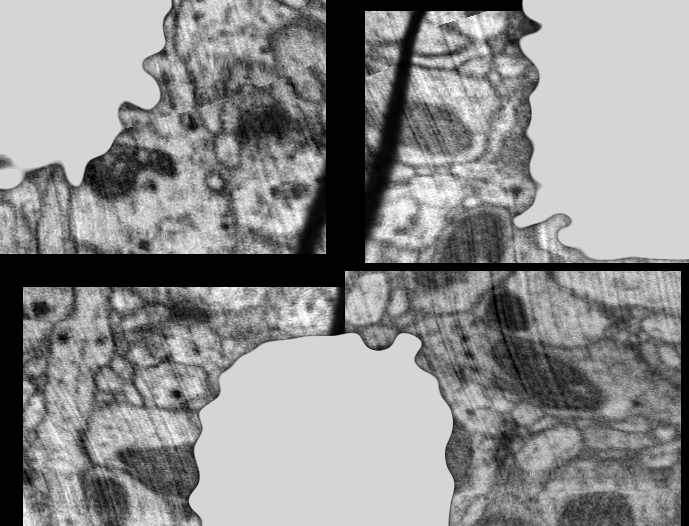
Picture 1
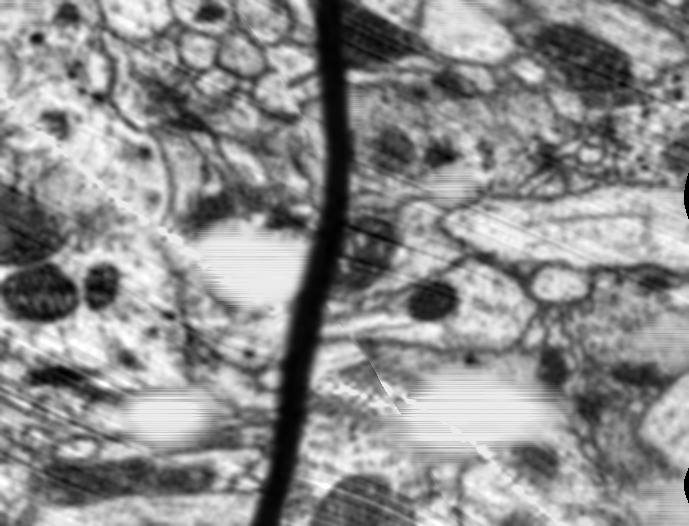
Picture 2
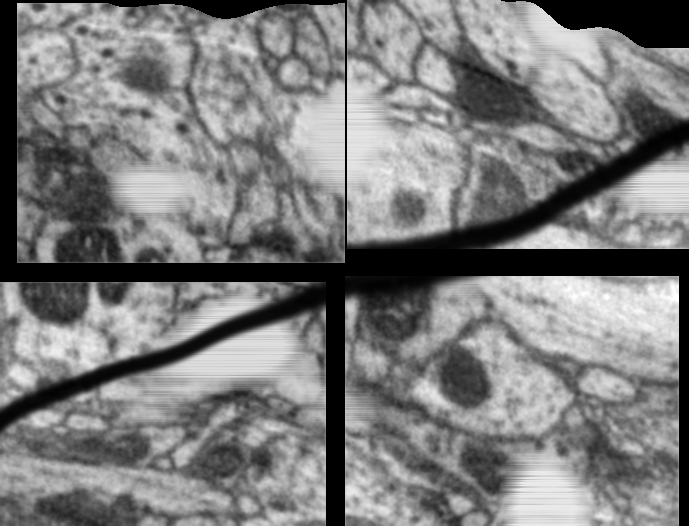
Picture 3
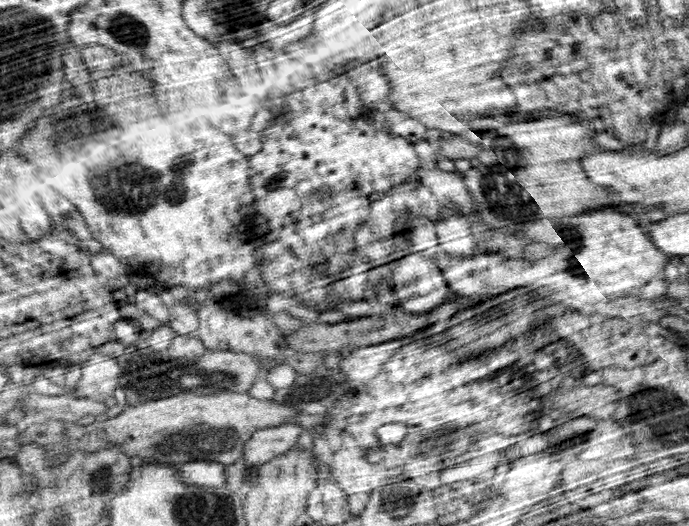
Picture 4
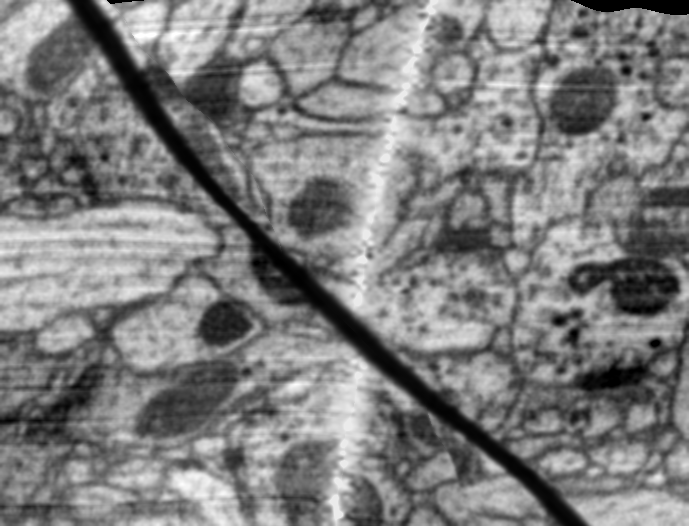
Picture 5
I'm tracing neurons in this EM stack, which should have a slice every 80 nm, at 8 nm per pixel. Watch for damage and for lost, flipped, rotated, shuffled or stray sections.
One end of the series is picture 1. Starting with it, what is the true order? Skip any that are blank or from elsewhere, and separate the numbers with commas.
1, 5, 3, 2, 4

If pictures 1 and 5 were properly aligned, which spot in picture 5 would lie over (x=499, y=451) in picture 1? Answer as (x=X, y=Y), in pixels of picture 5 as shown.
(x=244, y=480)

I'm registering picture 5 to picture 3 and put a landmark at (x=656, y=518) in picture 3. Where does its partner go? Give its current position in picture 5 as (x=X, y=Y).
(x=18, y=483)

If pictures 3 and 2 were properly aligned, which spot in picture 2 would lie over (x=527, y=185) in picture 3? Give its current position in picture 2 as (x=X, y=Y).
(x=407, y=112)

